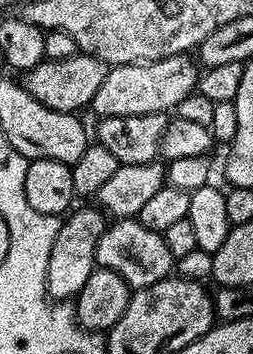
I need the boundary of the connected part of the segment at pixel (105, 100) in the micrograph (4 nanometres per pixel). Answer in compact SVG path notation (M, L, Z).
M175 54L153 62L135 62L111 67L105 73L98 92L94 92L91 113L100 118L110 116L142 116L150 112L175 111L176 105L190 96L198 86L198 66L188 54Z

